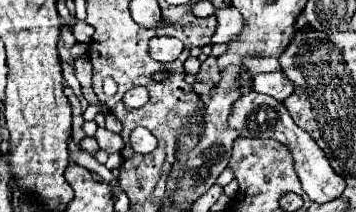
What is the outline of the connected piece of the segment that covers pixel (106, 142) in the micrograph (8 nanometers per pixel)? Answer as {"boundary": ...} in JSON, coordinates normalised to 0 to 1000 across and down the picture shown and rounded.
{"boundary":[[[278,604],[272,632],[267,632],[278,689],[301,717],[301,726],[317,726],[317,717],[340,717],[346,708],[346,660],[334,632],[317,632],[306,623],[301,604]]]}

